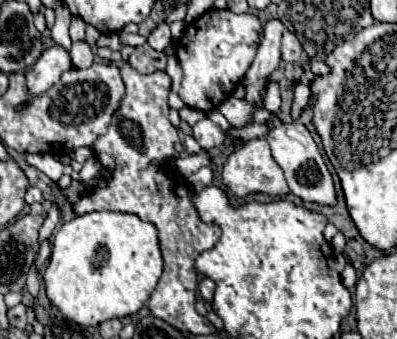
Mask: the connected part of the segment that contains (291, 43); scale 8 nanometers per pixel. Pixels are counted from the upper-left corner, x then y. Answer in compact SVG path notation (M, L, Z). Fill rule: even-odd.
M285 30L283 40L281 40L281 58L285 62L295 62L301 58L301 54L303 54L303 48L301 48L297 36L291 34L289 30Z

